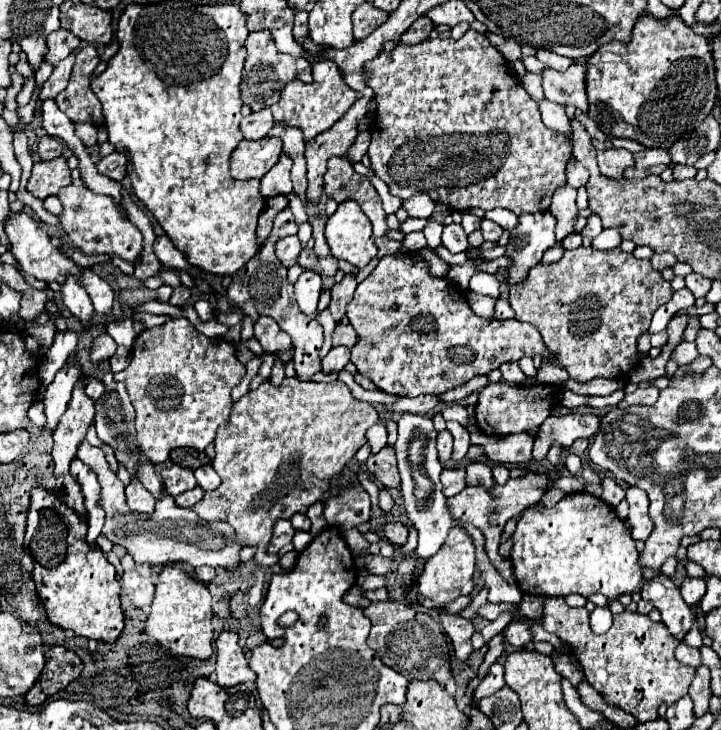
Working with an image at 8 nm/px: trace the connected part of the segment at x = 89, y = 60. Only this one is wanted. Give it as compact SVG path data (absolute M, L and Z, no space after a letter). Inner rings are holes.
M93 45L83 47L77 53L75 67L71 71L69 87L55 97L57 107L73 121L73 123L93 123L93 125L103 125L103 113L101 113L101 103L95 97L95 93L89 87L89 77L93 69L99 63L97 49Z

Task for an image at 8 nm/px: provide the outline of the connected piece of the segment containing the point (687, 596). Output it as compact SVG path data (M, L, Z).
M685 577L681 583L681 595L687 605L695 605L701 601L705 593L705 579L689 579Z

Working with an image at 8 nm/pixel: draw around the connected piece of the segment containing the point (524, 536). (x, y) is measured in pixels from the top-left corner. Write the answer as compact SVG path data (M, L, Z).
M569 493L555 507L543 507L541 503L529 505L523 509L517 529L511 535L513 551L511 563L519 589L525 595L533 597L565 597L569 593L579 593L589 597L593 593L605 595L609 601L617 599L623 593L633 593L643 581L643 573L637 565L637 549L629 529L617 517L615 509L611 509L603 499L589 497L589 493Z

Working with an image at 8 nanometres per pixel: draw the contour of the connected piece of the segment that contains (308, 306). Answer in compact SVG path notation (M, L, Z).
M303 271L295 283L295 299L301 311L315 313L321 293L321 275L315 271Z

